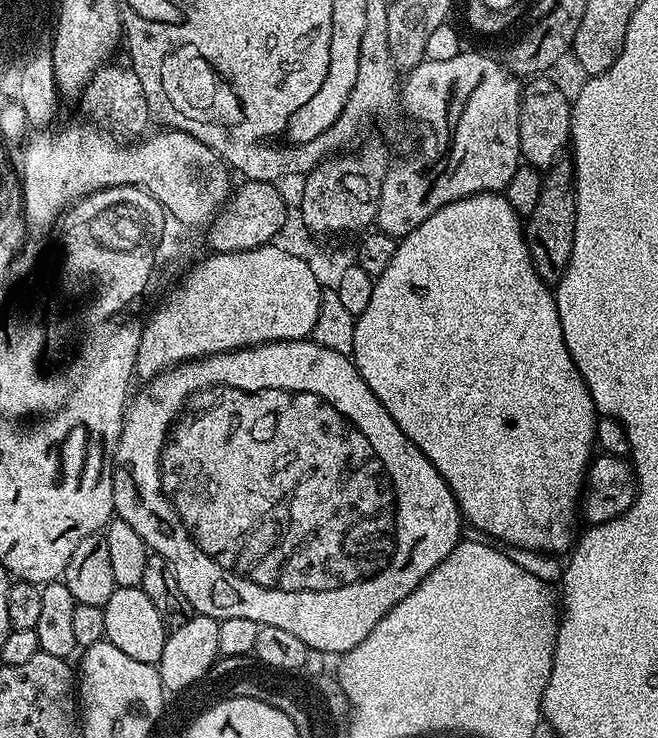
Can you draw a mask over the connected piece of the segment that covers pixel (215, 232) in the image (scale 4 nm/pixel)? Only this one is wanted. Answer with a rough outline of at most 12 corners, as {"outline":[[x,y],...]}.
{"outline":[[245,179],[207,229],[213,253],[271,244],[288,220],[275,183]]}

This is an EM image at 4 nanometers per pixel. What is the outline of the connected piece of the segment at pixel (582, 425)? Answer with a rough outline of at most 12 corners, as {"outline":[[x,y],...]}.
{"outline":[[507,195],[397,243],[352,361],[485,537],[567,553],[598,413]]}

